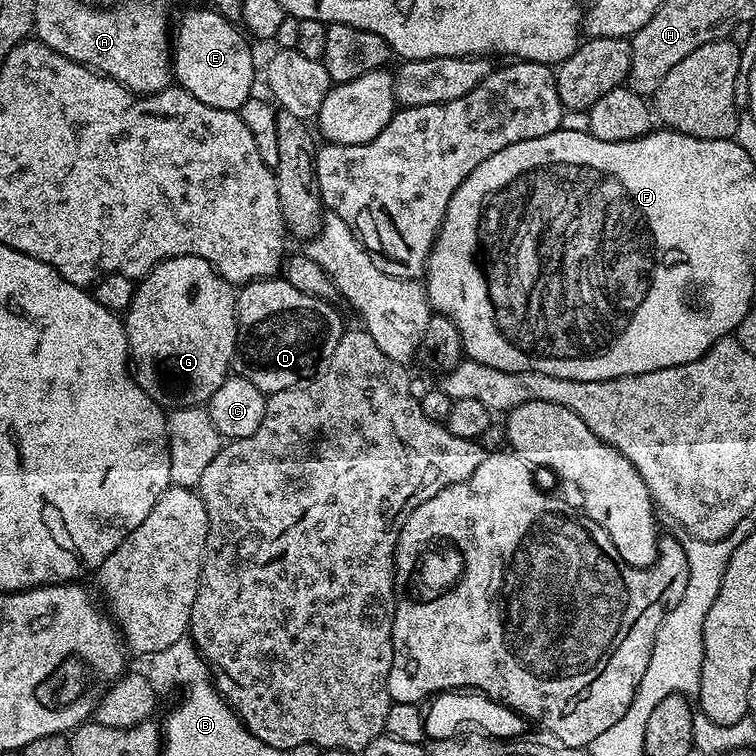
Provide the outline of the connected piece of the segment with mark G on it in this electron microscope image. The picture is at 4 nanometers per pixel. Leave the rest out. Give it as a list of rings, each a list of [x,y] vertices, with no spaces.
[[[179,256],[178,258],[164,260],[137,283],[134,298],[130,302],[127,312],[123,313],[122,319],[128,339],[130,360],[134,365],[136,384],[151,400],[155,396],[168,396],[168,400],[188,400],[193,406],[204,406],[207,405],[208,400],[214,394],[214,390],[218,390],[218,386],[222,386],[222,382],[228,379],[236,354],[236,292],[233,285],[222,279],[213,270],[210,262],[206,262],[197,256]]]

